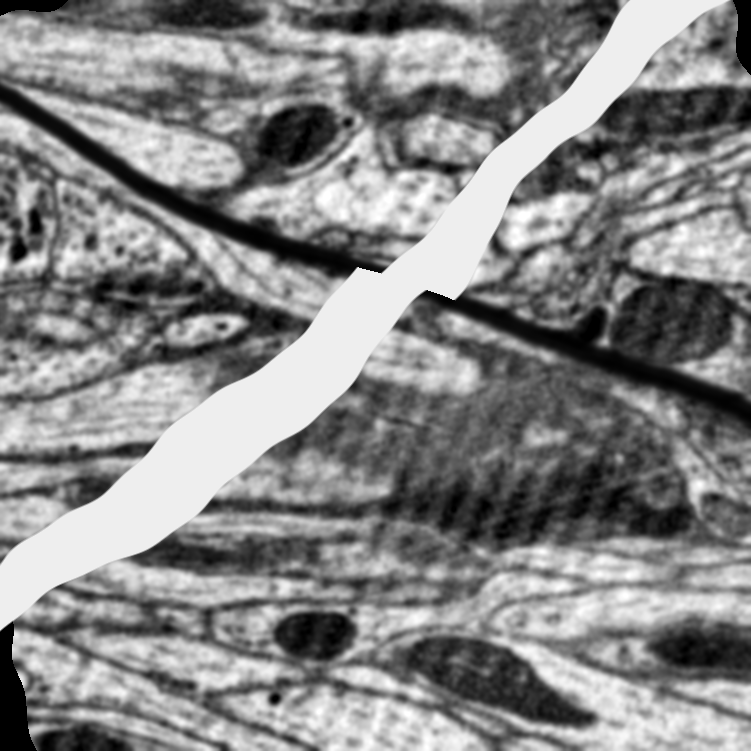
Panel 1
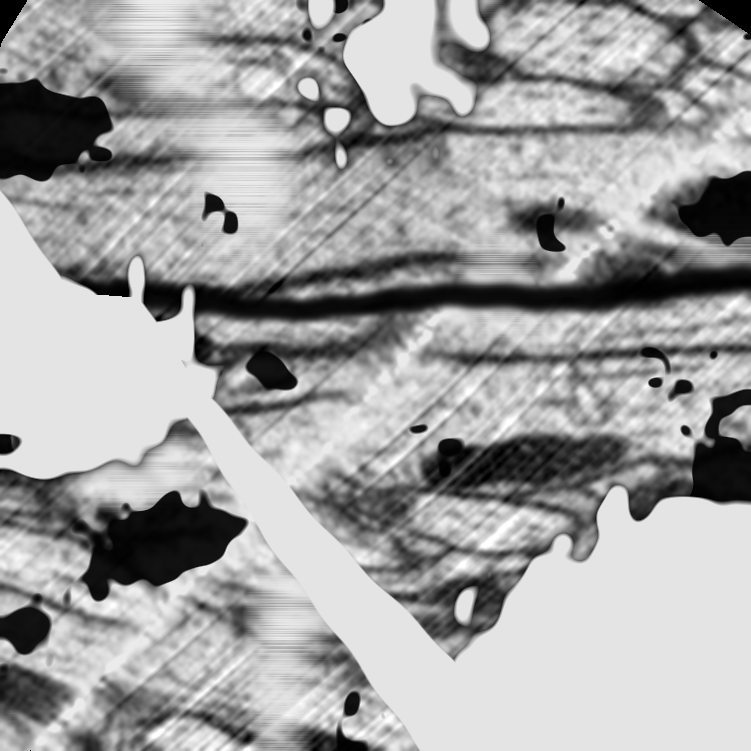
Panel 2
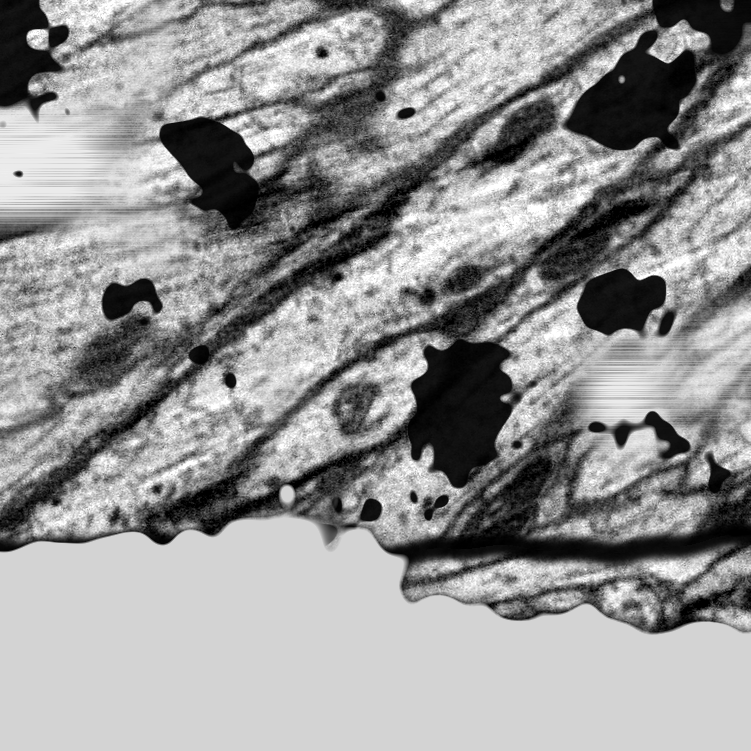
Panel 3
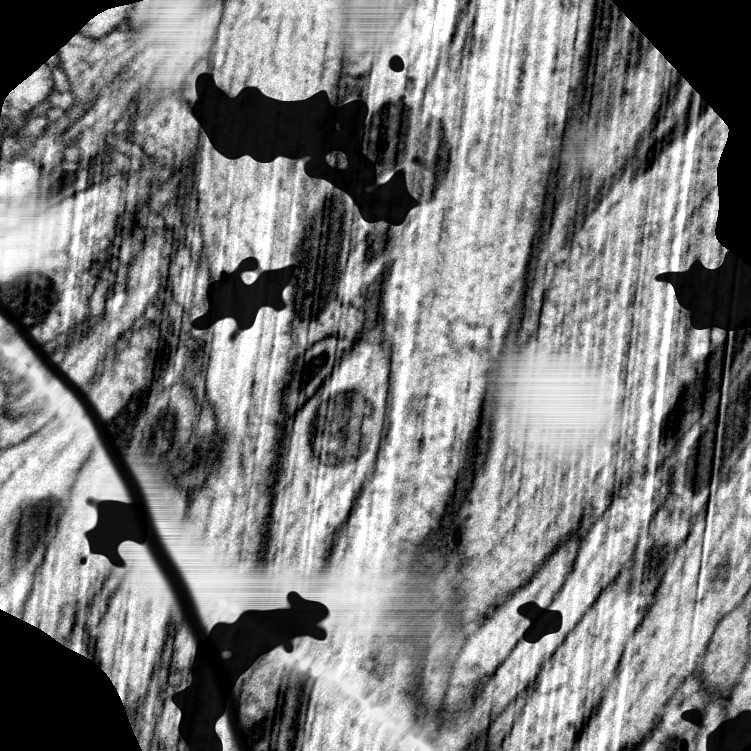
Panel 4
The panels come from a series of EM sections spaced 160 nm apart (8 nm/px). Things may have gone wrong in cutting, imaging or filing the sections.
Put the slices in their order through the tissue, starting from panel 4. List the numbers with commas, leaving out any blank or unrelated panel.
4, 3, 2, 1

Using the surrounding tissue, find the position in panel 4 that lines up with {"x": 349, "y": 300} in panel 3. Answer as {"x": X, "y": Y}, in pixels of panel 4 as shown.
{"x": 414, "y": 501}

